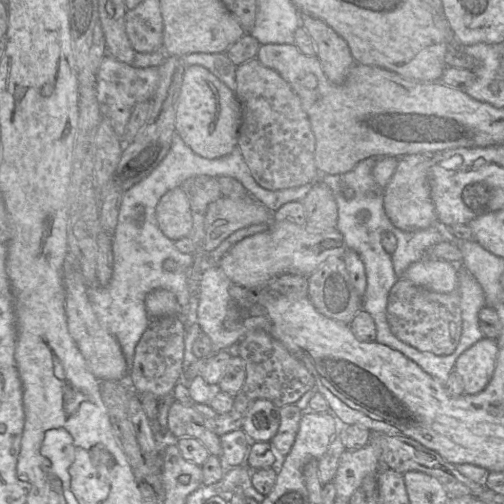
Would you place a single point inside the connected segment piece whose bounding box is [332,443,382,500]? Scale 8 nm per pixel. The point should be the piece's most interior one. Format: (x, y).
(354, 466)

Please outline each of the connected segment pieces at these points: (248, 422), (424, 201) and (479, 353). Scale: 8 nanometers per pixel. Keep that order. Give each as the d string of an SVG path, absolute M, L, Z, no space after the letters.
M258 399L248 408L241 429L252 442L270 442L279 424L279 408L270 400Z
M411 154L398 158L397 168L384 190L384 210L392 224L403 231L428 228L438 222L430 194L431 154Z
M482 338L455 362L454 371L461 377L464 393L475 395L483 391L491 380L498 357L496 340Z

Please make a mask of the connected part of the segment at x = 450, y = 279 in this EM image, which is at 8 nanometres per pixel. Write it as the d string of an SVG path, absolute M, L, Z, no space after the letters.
M427 257L411 264L403 278L430 291L453 293L458 288L459 265Z

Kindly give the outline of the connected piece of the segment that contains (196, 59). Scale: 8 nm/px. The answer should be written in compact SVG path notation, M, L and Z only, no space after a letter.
M192 53L182 56L186 66L199 65L210 71L232 92L236 92L236 68L226 53Z

